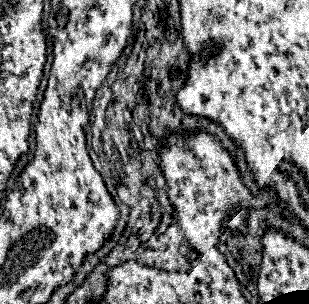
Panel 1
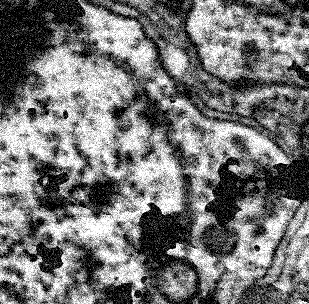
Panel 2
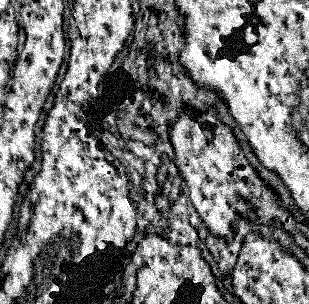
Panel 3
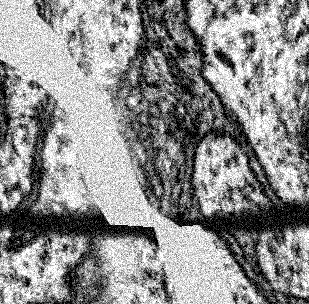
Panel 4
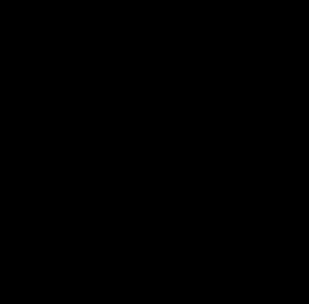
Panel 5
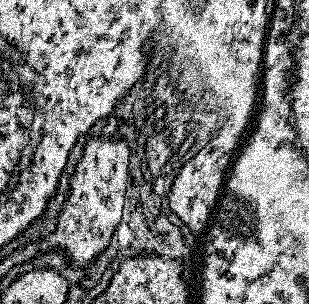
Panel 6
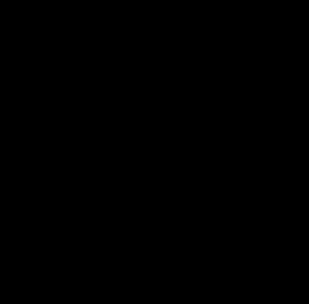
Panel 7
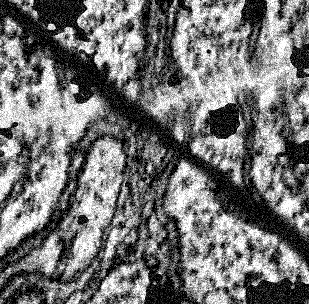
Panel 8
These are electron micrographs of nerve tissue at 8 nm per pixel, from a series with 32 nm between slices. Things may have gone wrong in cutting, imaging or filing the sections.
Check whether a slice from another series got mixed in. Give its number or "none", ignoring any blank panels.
2

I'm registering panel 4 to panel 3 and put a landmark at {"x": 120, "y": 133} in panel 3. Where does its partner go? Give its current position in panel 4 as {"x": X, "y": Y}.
{"x": 152, "y": 142}

